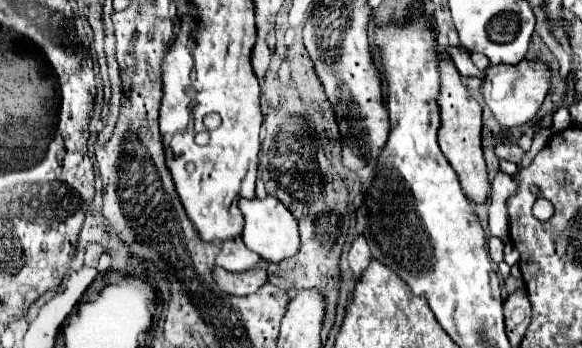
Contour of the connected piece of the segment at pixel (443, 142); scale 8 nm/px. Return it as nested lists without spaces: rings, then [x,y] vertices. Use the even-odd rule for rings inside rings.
[[[440,60],[440,74],[442,74],[442,84],[440,84],[442,90],[438,96],[438,106],[440,106],[440,114],[442,114],[442,126],[438,130],[438,144],[442,148],[442,154],[450,162],[450,166],[456,170],[466,198],[472,204],[488,204],[490,202],[490,180],[488,180],[486,162],[484,162],[482,144],[480,144],[482,108],[468,94],[466,86],[462,84],[460,74],[452,62]]]

